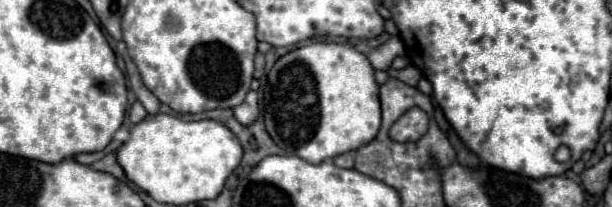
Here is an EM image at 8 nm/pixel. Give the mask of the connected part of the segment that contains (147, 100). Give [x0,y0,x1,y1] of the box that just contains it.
[118,41,160,115]

